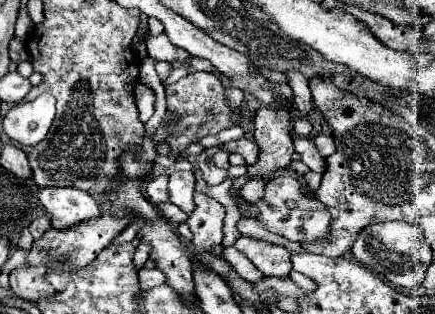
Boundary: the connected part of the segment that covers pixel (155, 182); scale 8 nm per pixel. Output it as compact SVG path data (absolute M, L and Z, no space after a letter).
M157 175L147 183L147 197L151 203L169 201L169 197L167 197L167 175Z

